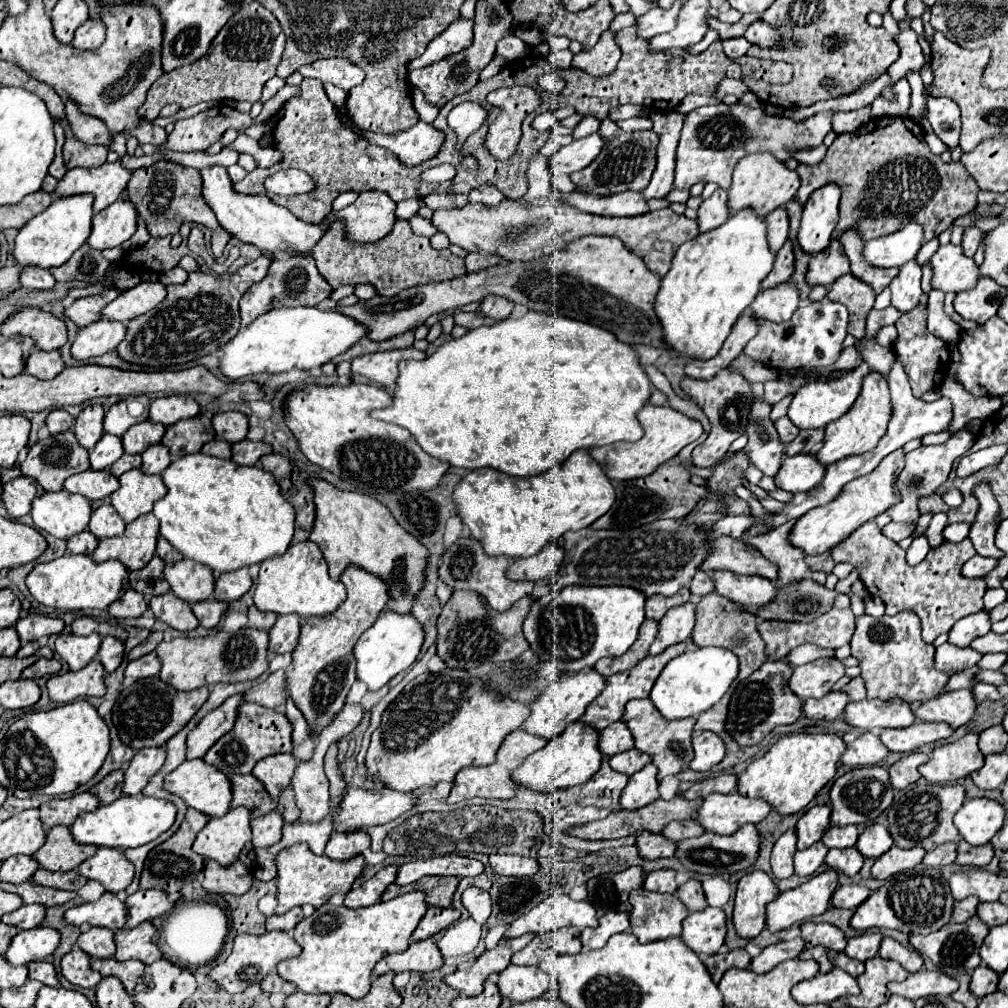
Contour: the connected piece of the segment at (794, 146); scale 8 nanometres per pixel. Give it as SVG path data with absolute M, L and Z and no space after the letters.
M742 103L698 107L684 119L682 137L676 151L676 189L690 189L694 183L708 181L714 181L722 189L728 189L732 183L732 171L742 157L768 151L780 161L792 159L792 153L800 149L822 145L826 133L832 129L832 117L834 111L826 111L816 113L806 121L794 121L788 117L772 117L764 109L752 109Z

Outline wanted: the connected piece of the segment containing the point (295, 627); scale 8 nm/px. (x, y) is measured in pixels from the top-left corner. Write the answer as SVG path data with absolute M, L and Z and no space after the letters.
M278 615L274 627L270 629L268 651L274 653L292 653L300 637L300 617L296 615Z

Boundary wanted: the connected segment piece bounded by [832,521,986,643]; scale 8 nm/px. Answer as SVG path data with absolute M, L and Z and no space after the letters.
M874 521L860 525L860 529L852 531L852 535L848 535L844 541L840 541L840 545L836 545L836 549L832 549L832 557L836 563L846 561L854 567L860 567L860 579L864 581L866 589L872 595L878 595L884 601L888 615L894 615L896 611L904 611L904 609L914 611L922 621L922 639L926 643L932 643L938 635L948 633L958 619L982 611L982 595L986 591L986 581L982 577L968 579L960 573L962 563L966 563L966 559L970 559L972 555L974 555L974 547L972 547L970 539L964 539L960 543L942 541L937 549L930 549L930 553L926 555L926 559L920 565L912 567L904 559L904 549L898 543L894 543L892 539L888 539L886 535L882 535L880 527Z

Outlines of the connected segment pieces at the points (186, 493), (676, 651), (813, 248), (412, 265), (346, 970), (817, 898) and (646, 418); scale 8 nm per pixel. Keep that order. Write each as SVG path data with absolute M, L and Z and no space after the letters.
M194 453L194 455L184 455L184 457L180 457L180 459L172 461L172 463L168 465L168 469L164 471L162 479L164 479L164 485L168 487L168 493L166 493L162 499L158 499L158 501L154 503L152 513L154 513L156 519L160 521L160 535L162 535L166 541L170 541L184 557L188 557L188 559L192 559L192 561L196 561L196 559L208 559L208 563L204 563L204 561L200 561L200 563L202 563L202 565L208 565L214 573L226 573L226 571L232 571L232 569L214 569L214 567L238 567L238 569L242 569L242 567L248 567L248 565L252 565L252 563L262 563L262 561L268 559L268 557L280 557L280 555L284 555L284 551L288 549L288 545L290 545L290 541L292 541L292 533L294 533L294 507L292 507L288 501L282 499L280 487L276 485L274 477L272 477L270 473L262 471L260 467L242 467L242 465L236 465L236 463L230 461L230 459L226 461L226 459L216 459L216 457L210 457L210 455L204 455L204 453Z
M690 639L688 641L682 641L682 643L676 643L676 645L670 645L668 649L664 649L660 655L654 655L654 657L646 657L644 661L640 661L636 667L632 667L632 669L628 669L628 671L624 671L624 673L616 673L616 675L610 675L608 677L608 687L588 705L588 709L586 709L586 713L582 715L582 719L580 721L584 721L586 725L592 725L592 727L596 727L596 729L604 729L604 727L608 727L608 725L612 725L614 721L618 721L618 719L622 719L622 715L624 715L624 707L626 707L626 703L630 701L630 699L638 699L638 697L648 697L648 693L652 691L652 685L654 685L654 681L656 681L656 677L660 675L660 669L664 669L664 665L670 661L670 659L674 659L674 657L678 657L680 653L684 653L688 647L690 647Z
M824 185L816 189L804 205L798 243L806 253L818 253L828 247L838 221L840 187Z
M396 219L392 233L388 233L388 237L382 237L374 245L352 245L352 241L344 237L342 229L344 225L340 225L340 221L334 221L318 241L318 245L312 249L316 267L320 275L332 285L332 289L338 289L340 285L370 283L380 295L396 295L414 285L446 281L466 273L464 261L460 257L456 257L454 269L454 255L448 249L434 249L426 237L420 237L410 229L410 223L406 219Z
M420 891L400 895L392 901L380 901L366 909L348 909L344 905L336 907L332 903L324 903L310 917L302 919L294 927L294 939L302 947L302 953L298 957L280 961L278 973L282 975L282 979L294 983L304 993L330 993L330 995L332 993L348 993L350 997L360 999L370 991L370 973L372 973L376 961L380 961L382 955L400 953L404 949L408 949L412 933L418 927L424 913L426 913L426 901L424 901L424 893L420 893Z
M822 871L810 881L798 885L796 889L780 893L774 901L766 905L766 925L768 929L782 931L800 923L804 919L822 915L828 907L828 901L836 889L836 873Z
M662 405L642 407L638 413L638 421L644 429L644 437L640 441L636 441L636 443L620 441L620 443L612 443L608 447L594 447L590 451L592 459L596 459L600 463L600 467L612 481L614 479L618 479L618 481L636 479L636 477L644 477L644 475L652 473L658 465L662 465L668 459L672 459L674 455L678 455L678 451L682 447L686 447L688 443L696 441L702 435L700 421L696 421L668 405L666 407L662 407Z

